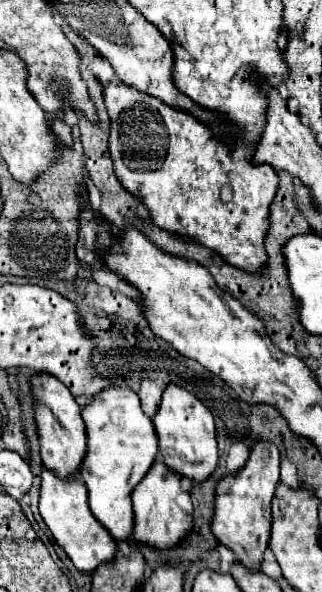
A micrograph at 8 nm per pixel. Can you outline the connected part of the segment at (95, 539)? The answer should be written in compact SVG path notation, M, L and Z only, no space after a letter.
M49 470L41 472L43 484L41 484L41 500L39 500L39 512L51 530L55 542L63 548L63 552L71 558L75 568L83 574L93 574L99 564L111 562L117 554L117 542L113 536L97 522L97 518L91 514L87 504L87 488L79 478L71 480L57 480Z

